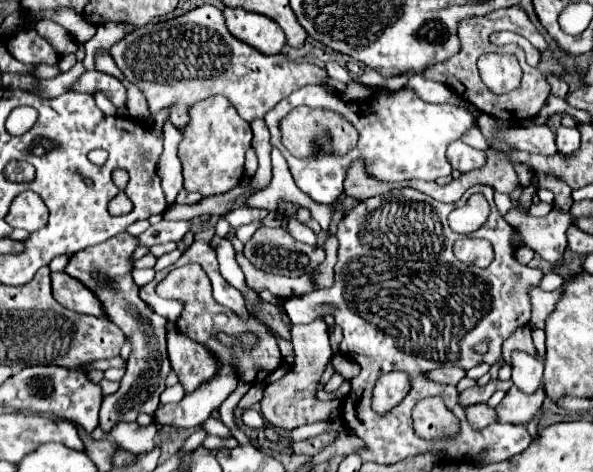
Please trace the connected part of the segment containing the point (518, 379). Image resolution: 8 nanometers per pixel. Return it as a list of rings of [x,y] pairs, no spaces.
[[[514,352],[512,354],[512,382],[522,392],[534,394],[540,388],[542,370],[544,370],[542,360],[532,358],[524,352]]]

